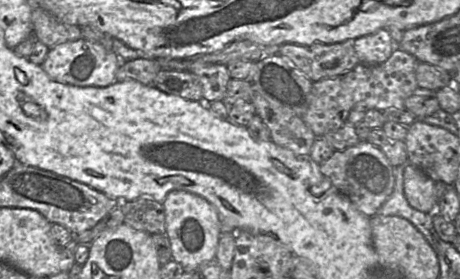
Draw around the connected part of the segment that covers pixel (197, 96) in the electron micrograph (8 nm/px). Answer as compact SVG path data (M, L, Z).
M161 70L152 86L166 94L190 101L199 101L203 97L202 85L198 77L187 71Z

